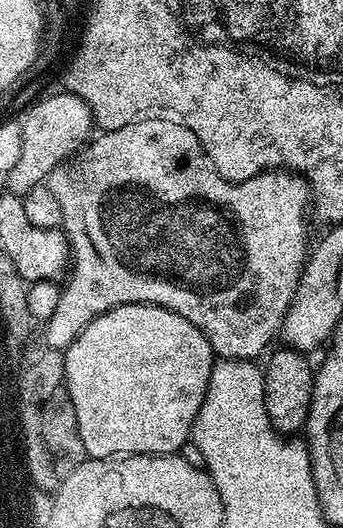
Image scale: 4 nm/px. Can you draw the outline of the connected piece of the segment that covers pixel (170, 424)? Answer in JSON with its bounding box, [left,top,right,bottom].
[63,303,217,459]

